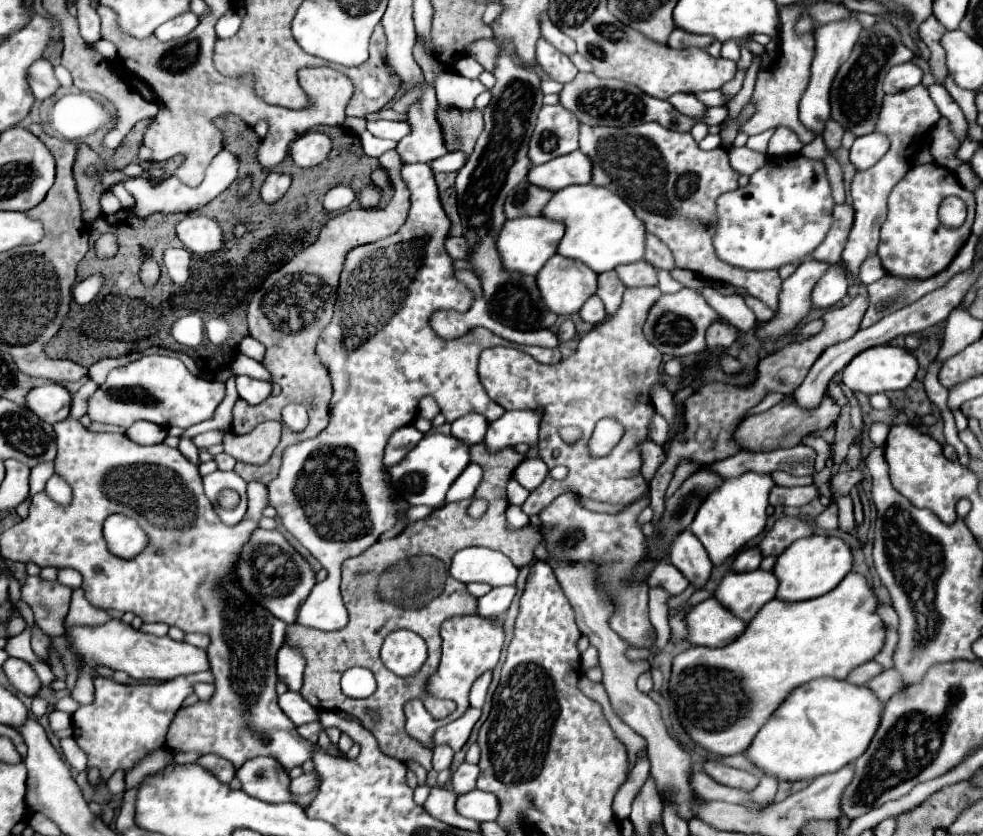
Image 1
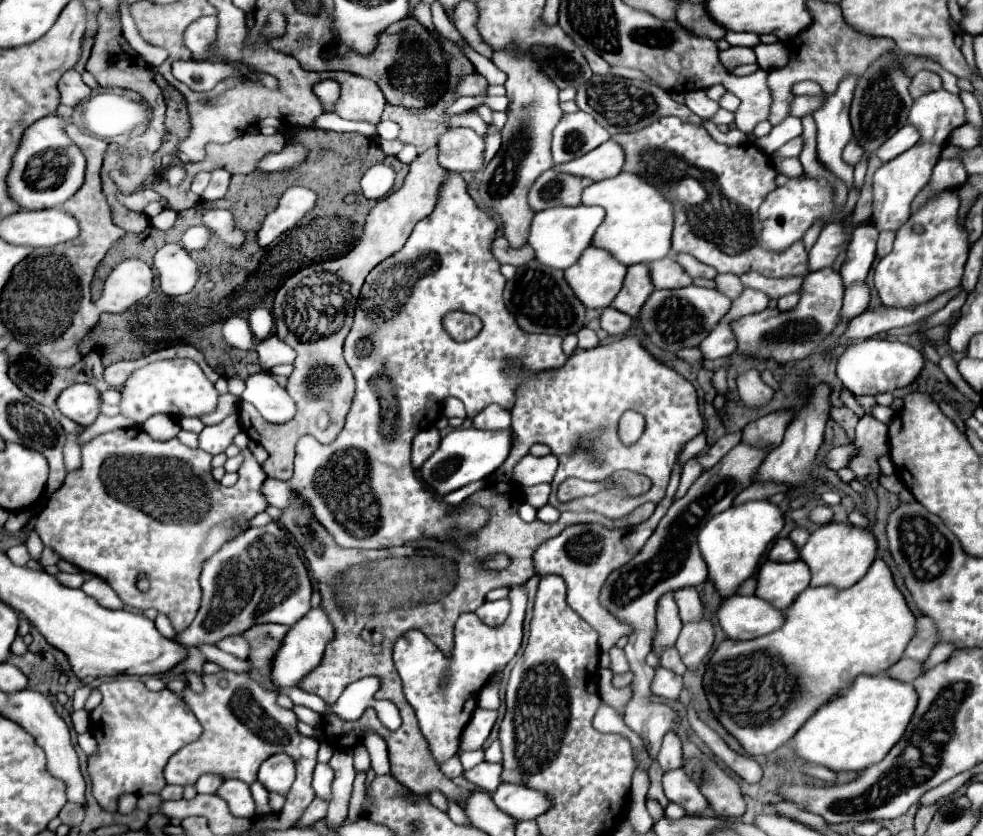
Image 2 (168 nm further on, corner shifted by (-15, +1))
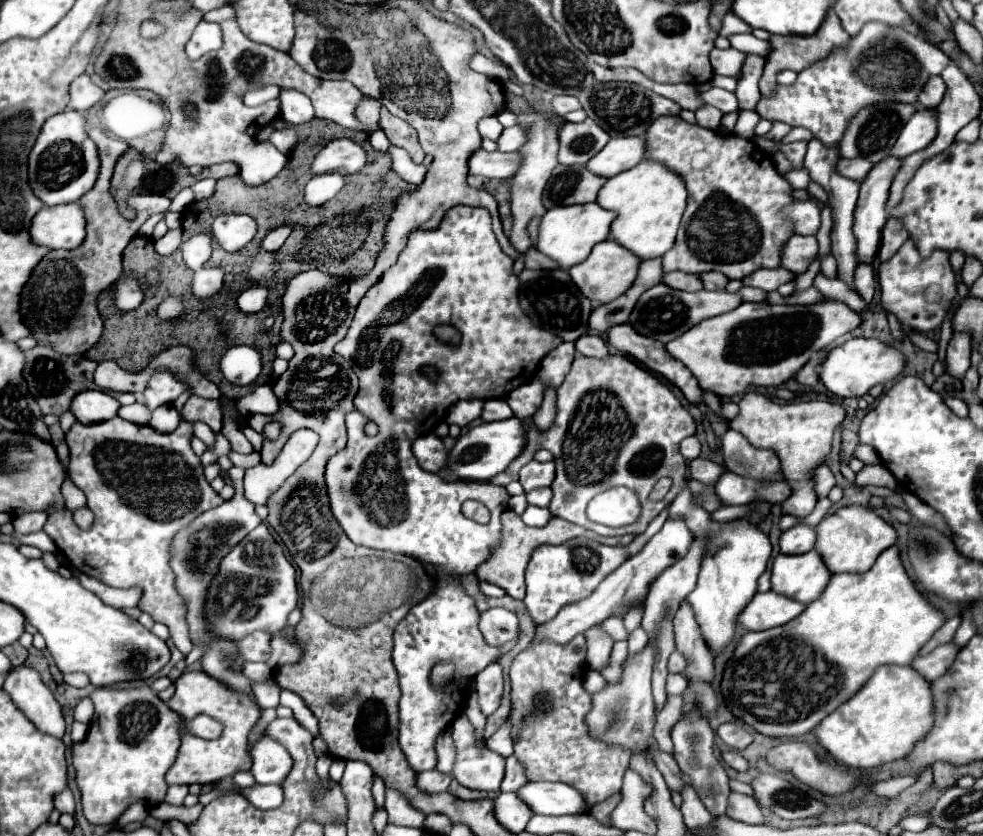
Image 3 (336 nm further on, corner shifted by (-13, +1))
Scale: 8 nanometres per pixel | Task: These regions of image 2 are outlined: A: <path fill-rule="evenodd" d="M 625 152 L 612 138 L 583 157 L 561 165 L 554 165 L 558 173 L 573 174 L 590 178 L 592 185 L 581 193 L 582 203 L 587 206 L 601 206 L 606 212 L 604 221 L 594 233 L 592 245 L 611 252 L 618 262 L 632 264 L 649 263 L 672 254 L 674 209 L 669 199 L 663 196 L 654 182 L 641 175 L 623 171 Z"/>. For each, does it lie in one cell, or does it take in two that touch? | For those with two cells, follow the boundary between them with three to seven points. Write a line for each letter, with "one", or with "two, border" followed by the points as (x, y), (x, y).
A: two, border (623, 171), (606, 179), (593, 181)

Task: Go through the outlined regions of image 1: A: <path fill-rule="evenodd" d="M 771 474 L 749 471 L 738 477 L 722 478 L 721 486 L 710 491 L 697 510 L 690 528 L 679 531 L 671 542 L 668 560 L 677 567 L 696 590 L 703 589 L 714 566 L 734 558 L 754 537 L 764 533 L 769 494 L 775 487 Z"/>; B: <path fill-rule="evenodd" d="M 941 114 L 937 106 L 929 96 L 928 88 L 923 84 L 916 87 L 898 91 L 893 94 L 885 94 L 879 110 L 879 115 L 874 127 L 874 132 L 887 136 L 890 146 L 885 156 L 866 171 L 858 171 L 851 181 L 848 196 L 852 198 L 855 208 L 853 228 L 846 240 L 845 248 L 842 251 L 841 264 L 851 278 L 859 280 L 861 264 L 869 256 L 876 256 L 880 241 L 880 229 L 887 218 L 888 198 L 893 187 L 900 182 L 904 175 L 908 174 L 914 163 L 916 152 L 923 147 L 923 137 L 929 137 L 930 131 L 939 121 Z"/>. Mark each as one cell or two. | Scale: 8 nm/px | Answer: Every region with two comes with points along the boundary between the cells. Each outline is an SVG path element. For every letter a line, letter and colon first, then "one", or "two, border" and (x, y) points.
A: two, border (690, 528), (703, 547), (714, 565)
B: one

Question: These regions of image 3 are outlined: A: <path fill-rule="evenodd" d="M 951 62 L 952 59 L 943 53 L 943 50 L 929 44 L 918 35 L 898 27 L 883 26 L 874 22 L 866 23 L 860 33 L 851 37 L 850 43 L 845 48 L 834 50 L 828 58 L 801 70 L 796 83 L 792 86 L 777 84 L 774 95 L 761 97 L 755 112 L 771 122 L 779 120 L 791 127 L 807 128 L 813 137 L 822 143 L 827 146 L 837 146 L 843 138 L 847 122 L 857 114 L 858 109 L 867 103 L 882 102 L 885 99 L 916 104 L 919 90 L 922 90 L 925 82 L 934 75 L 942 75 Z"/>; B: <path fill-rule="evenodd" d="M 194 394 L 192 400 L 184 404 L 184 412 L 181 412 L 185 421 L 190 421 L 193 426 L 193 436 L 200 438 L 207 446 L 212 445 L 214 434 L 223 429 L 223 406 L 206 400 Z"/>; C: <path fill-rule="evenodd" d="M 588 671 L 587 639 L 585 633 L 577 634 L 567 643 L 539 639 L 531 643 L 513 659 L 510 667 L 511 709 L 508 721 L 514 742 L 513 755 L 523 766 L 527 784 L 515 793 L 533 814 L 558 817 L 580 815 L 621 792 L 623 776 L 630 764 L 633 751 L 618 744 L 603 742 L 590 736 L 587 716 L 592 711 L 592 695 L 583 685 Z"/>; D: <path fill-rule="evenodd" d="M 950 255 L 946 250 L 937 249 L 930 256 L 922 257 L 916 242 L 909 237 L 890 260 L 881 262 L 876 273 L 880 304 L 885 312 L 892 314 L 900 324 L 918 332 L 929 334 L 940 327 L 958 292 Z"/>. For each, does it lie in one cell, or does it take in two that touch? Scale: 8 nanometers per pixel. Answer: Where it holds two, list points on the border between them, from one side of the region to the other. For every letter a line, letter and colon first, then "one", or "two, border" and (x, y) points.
A: one
B: two, border (190, 421), (201, 420), (215, 432)
C: two, border (528, 781), (549, 780), (567, 783), (581, 795), (588, 809)
D: one

